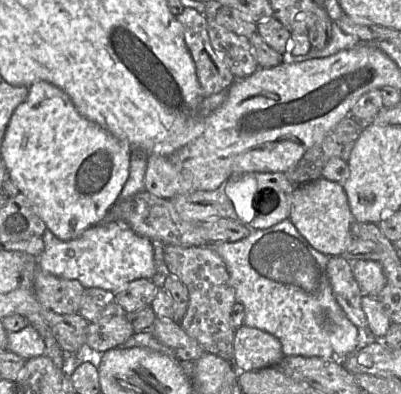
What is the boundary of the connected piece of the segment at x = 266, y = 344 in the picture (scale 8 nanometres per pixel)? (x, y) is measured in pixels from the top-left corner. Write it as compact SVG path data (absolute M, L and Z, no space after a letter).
M244 324L235 330L233 352L237 372L277 366L284 357L274 335Z

